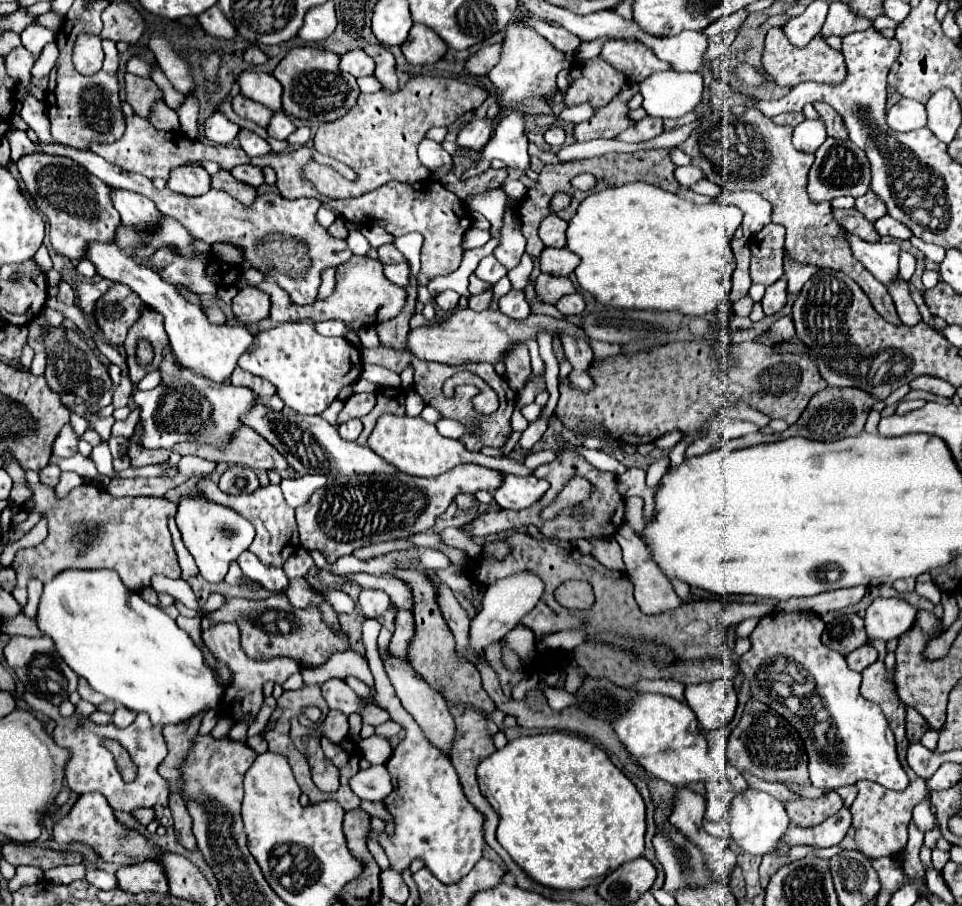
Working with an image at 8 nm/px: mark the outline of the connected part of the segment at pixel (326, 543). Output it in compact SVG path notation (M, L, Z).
M462 463L432 479L412 477L406 473L394 475L340 475L334 483L312 493L306 505L296 509L300 531L300 545L304 549L318 549L328 563L370 543L384 543L394 539L408 539L414 533L428 533L436 519L448 509L458 493L476 493L478 489L496 491L502 485L498 471Z

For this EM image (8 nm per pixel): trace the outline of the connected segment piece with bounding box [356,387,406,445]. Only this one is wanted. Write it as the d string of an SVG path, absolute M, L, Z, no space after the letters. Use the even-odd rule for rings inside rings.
M378 389L376 391L376 407L366 415L362 417L362 423L364 423L364 431L362 435L356 439L358 445L366 445L368 441L368 435L372 433L374 425L376 425L376 419L384 413L396 413L396 415L404 415L404 399L406 399L406 393L404 389Z

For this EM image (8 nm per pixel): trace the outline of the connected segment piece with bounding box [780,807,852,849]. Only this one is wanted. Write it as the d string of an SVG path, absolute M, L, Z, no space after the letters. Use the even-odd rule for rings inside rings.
M842 807L836 815L828 817L820 825L814 827L798 827L790 825L784 837L780 839L784 845L810 845L814 849L826 849L838 845L852 825L852 815L846 807Z

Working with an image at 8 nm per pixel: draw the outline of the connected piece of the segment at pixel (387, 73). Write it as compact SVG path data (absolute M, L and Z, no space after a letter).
M366 45L364 51L374 59L376 63L376 79L382 83L384 91L398 91L398 79L396 79L396 71L394 71L394 57L392 53L384 47L384 45Z

